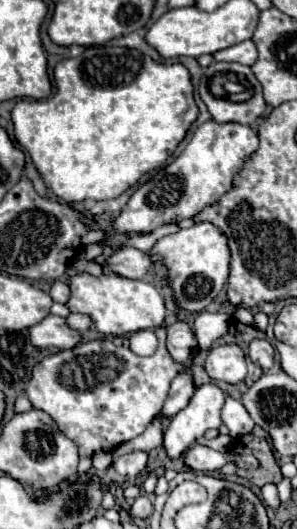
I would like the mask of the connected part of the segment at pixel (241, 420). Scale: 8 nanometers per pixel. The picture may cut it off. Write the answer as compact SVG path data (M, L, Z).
M233 398L225 400L225 406L221 408L221 418L223 418L223 424L229 428L231 438L241 438L241 436L249 434L255 426L251 416L243 408L243 404Z

